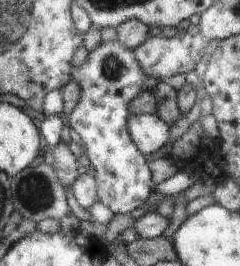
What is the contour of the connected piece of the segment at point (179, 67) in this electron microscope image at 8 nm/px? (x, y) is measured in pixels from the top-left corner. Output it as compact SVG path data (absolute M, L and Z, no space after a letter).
M187 34L184 37L165 38L150 36L134 50L139 64L148 77L166 81L176 73L182 75L195 71L200 60L200 49L204 41L200 35Z

